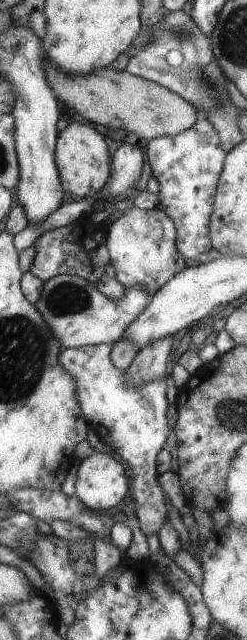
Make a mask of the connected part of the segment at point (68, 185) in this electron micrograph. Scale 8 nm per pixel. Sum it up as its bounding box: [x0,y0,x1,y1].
[54,123,110,199]

